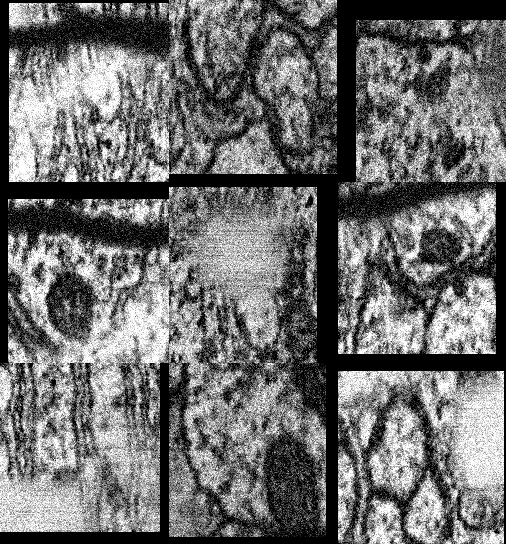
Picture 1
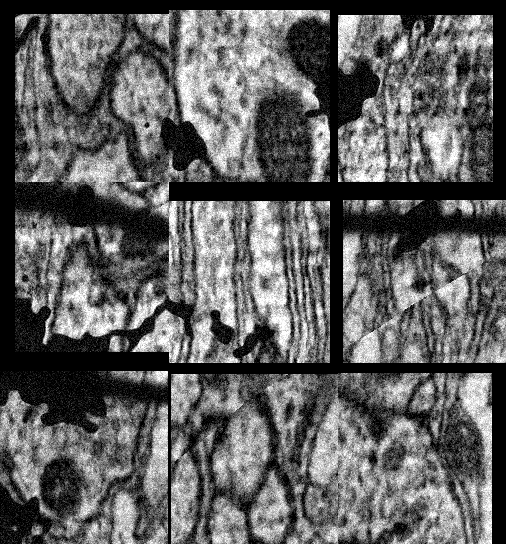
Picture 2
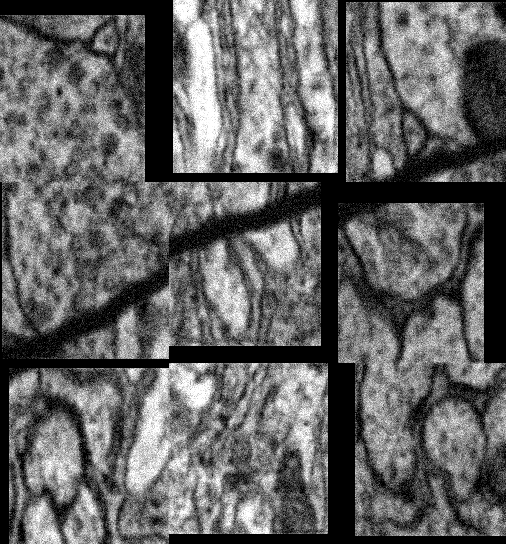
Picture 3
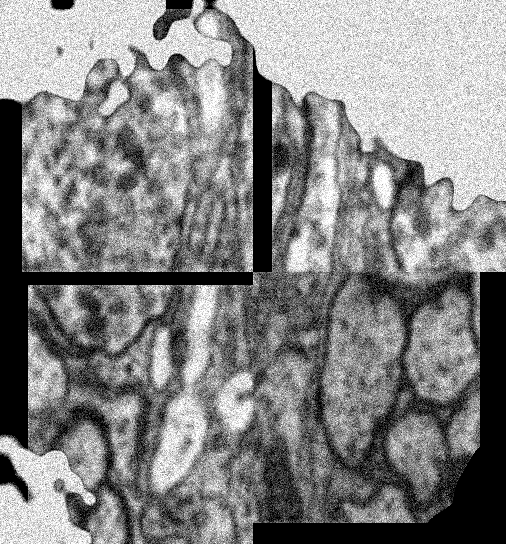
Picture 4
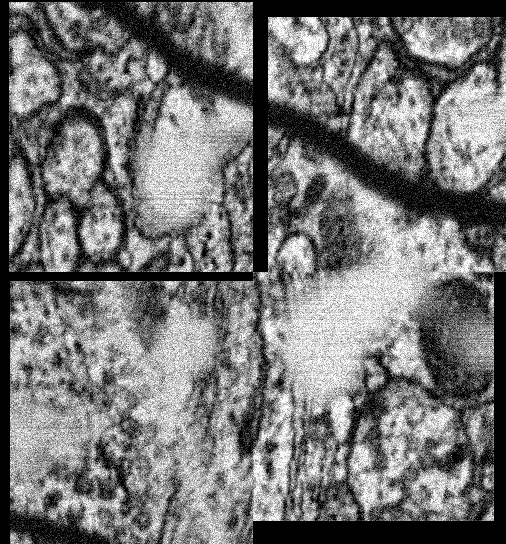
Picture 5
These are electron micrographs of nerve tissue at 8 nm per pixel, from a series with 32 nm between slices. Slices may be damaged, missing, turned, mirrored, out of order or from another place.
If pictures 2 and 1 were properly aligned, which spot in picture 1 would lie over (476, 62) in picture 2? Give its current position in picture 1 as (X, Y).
(290, 240)

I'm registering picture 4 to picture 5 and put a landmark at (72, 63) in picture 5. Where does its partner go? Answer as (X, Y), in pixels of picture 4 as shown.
(78, 358)

